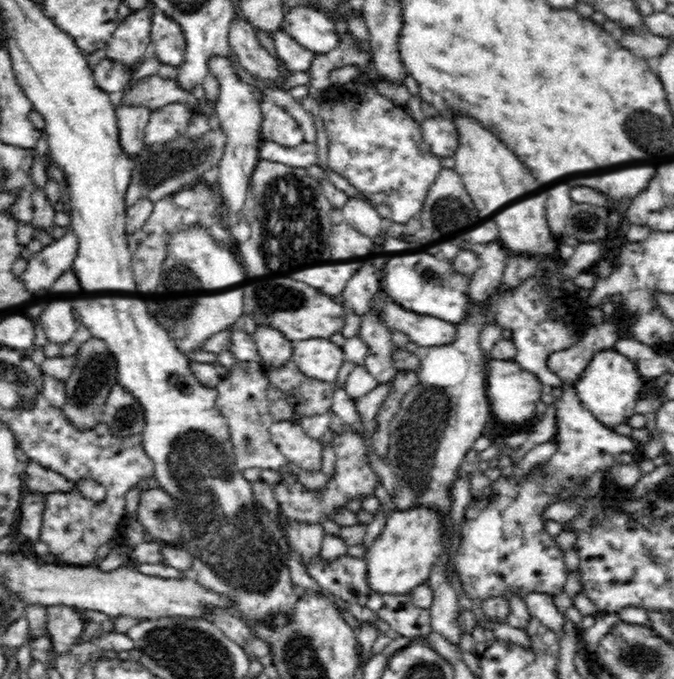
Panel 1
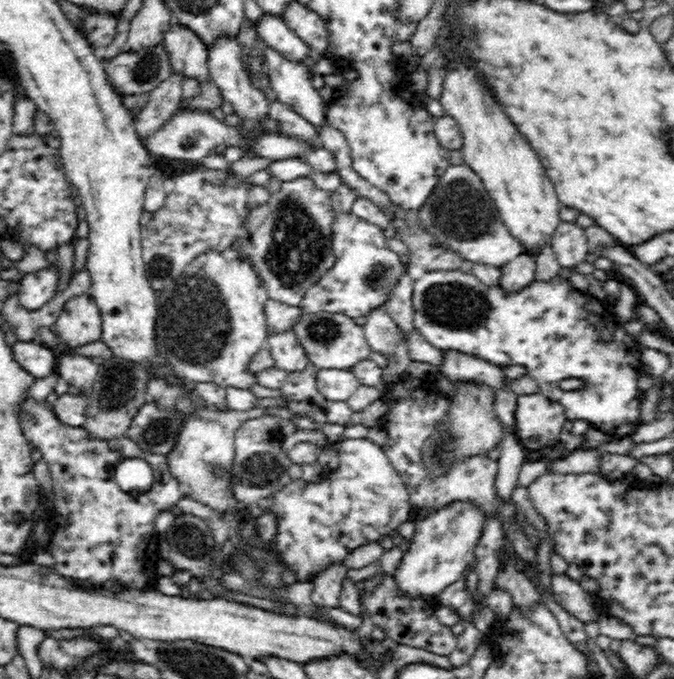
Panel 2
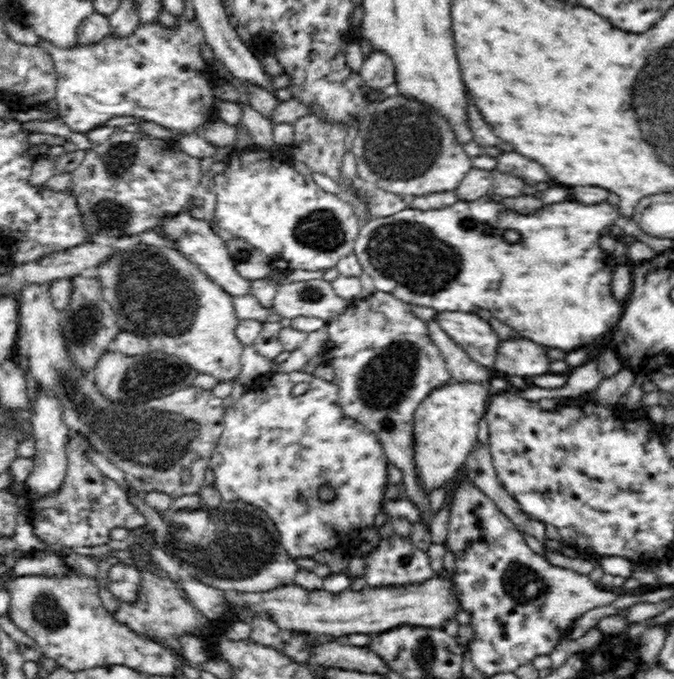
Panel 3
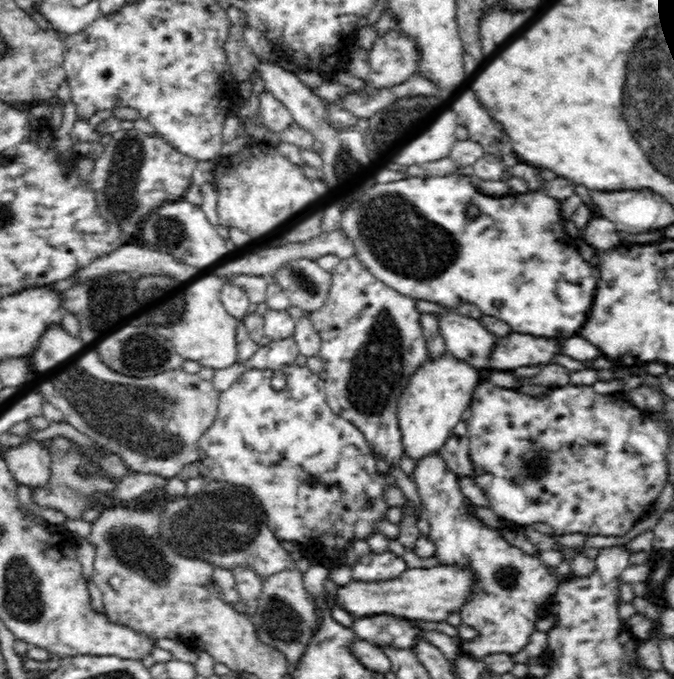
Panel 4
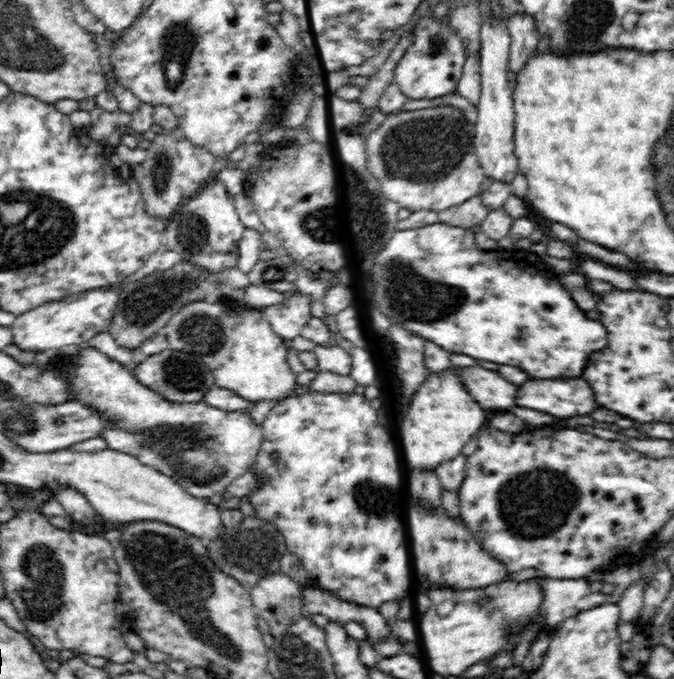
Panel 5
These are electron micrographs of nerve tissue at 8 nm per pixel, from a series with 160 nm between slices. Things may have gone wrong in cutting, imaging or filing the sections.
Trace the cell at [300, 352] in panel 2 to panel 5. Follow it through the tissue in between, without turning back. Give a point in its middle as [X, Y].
[206, 231]

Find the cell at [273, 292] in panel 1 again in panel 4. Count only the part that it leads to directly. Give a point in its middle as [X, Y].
[308, 285]

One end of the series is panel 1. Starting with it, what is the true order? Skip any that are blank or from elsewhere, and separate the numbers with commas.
1, 2, 3, 4, 5

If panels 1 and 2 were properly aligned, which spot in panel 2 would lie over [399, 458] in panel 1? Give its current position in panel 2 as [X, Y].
[418, 486]

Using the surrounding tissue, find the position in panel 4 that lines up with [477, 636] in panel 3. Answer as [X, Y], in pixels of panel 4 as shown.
[462, 633]

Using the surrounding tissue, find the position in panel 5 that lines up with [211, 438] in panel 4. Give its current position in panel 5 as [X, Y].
[251, 470]

